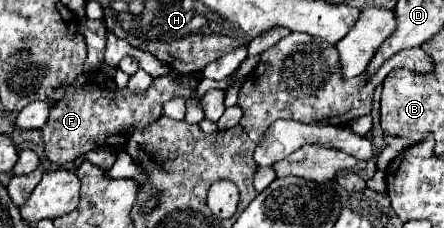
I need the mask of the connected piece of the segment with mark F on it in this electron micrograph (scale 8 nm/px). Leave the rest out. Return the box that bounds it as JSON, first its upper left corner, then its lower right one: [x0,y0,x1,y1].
[43,71,191,167]

